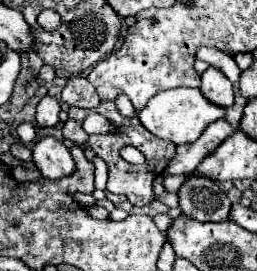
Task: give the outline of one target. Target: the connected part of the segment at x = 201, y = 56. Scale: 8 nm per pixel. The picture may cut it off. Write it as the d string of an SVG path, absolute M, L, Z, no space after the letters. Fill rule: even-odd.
M209 46L199 48L195 56L197 56L197 60L203 60L203 62L207 62L207 64L217 66L221 72L225 72L225 76L227 76L231 82L237 82L237 80L239 80L241 70L237 68L233 56L227 56L225 52L221 52L221 50L217 50L217 48L209 48Z

